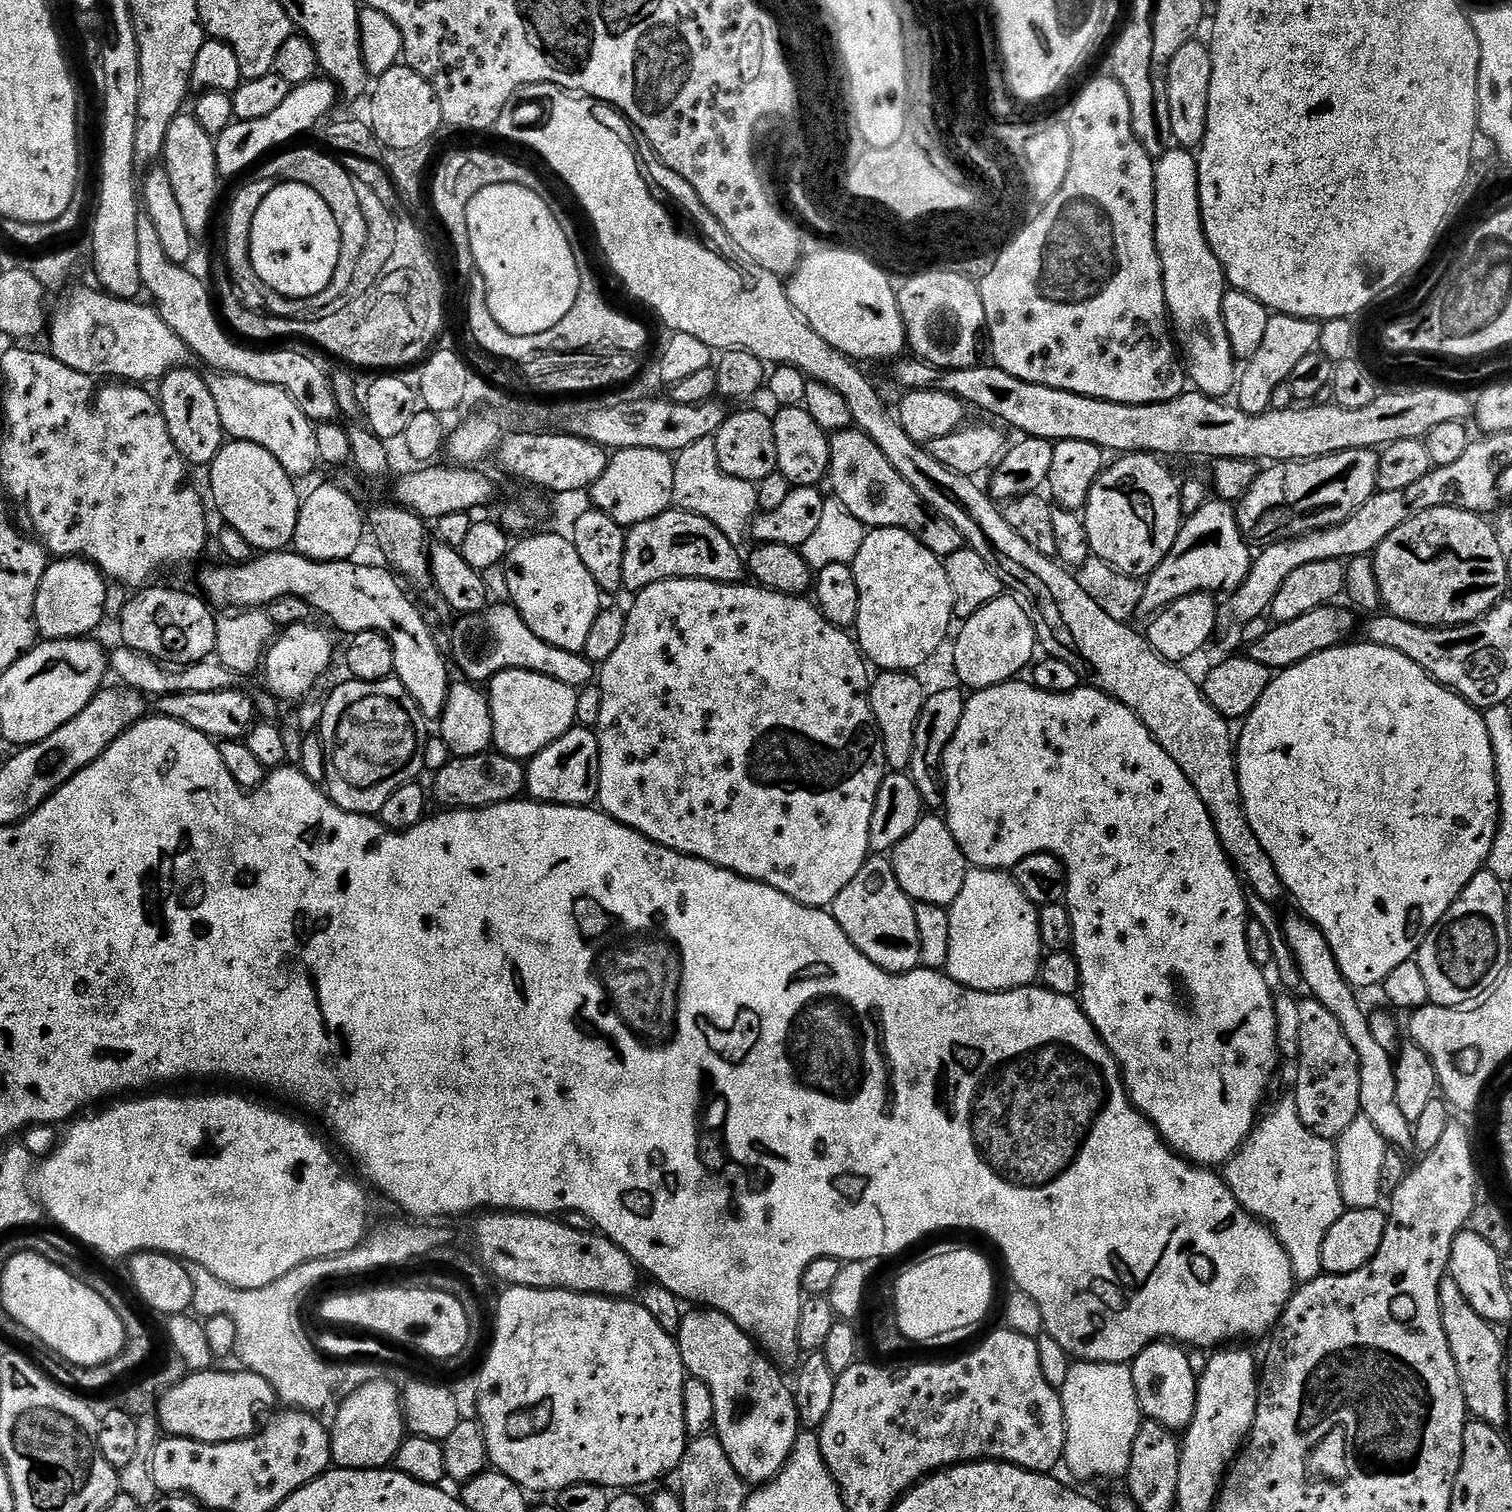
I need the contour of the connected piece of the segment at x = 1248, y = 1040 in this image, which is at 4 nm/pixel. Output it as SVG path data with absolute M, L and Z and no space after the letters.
M1017 678L1007 684L982 688L965 699L962 722L958 722L958 730L954 730L950 746L946 746L942 769L948 828L972 868L1012 870L1018 862L1039 852L1053 852L1064 863L1068 872L1067 903L1072 906L1088 904L1088 916L1073 915L1074 938L1070 949L1078 962L1078 999L1086 1018L1120 1065L1124 1088L1132 1105L1160 1131L1169 1148L1197 1166L1223 1166L1256 1127L1261 1115L1260 1103L1268 1092L1268 1083L1276 1072L1278 1061L1274 992L1268 989L1265 969L1256 964L1254 958L1250 958L1250 950L1246 950L1246 926L1250 917L1244 901L1245 885L1222 850L1222 842L1214 830L1207 806L1198 798L1198 790L1190 786L1178 762L1162 750L1152 731L1126 705L1091 686L1054 694L1022 681Z

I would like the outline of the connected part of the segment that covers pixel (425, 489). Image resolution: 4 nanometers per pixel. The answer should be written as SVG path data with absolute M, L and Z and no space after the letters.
M420 466L417 472L408 472L396 484L395 503L399 507L407 508L409 512L415 512L417 516L428 522L442 519L446 514L458 514L466 512L475 513L475 508L488 504L496 496L496 488L488 476L483 476L480 470L472 466L451 466L452 468L432 468L436 466Z

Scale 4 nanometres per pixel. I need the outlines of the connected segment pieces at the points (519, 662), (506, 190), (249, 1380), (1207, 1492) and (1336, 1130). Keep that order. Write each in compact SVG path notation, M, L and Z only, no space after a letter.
M493 603L481 612L461 615L456 629L451 629L451 659L465 672L472 682L487 682L499 672L506 670L530 670L554 678L577 690L588 687L598 676L597 665L592 664L579 652L558 650L550 642L542 642L530 626L520 617L519 612L507 603Z
M523 184L486 186L486 190L478 190L478 194L470 198L470 206L466 206L466 221L473 262L475 269L485 278L486 298L490 314L494 314L494 322L498 322L502 330L519 336L542 334L542 330L551 331L558 326L578 298L580 267L576 252L552 213L552 204Z
M247 1370L216 1371L191 1373L160 1398L160 1427L168 1436L181 1436L207 1444L245 1440L258 1431L265 1413L277 1407L277 1394L266 1378Z
M1224 1346L1213 1351L1205 1366L1199 1373L1196 1385L1196 1405L1194 1418L1183 1433L1180 1445L1180 1494L1179 1503L1201 1504L1208 1510L1215 1509L1216 1497L1220 1495L1220 1485L1232 1466L1233 1460L1240 1455L1244 1441L1248 1439L1248 1431L1256 1417L1256 1399L1260 1393L1258 1387L1258 1360L1252 1357L1252 1352L1244 1346Z
M1304 998L1300 1000L1298 1015L1302 1021L1302 1042L1298 1057L1300 1069L1296 1072L1296 1093L1294 1093L1296 1109L1302 1122L1310 1131L1322 1138L1335 1141L1344 1133L1346 1126L1354 1122L1354 1118L1361 1116L1358 1098L1358 1070L1360 1069L1358 1056L1354 1054L1354 1046L1350 1046L1350 1038L1342 1034L1342 1026L1338 1026L1338 1018L1334 1018L1334 1014L1326 1010L1326 1006L1322 1006L1314 999Z

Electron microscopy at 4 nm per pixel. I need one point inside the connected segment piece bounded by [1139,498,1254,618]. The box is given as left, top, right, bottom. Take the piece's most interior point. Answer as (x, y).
(1211, 552)

